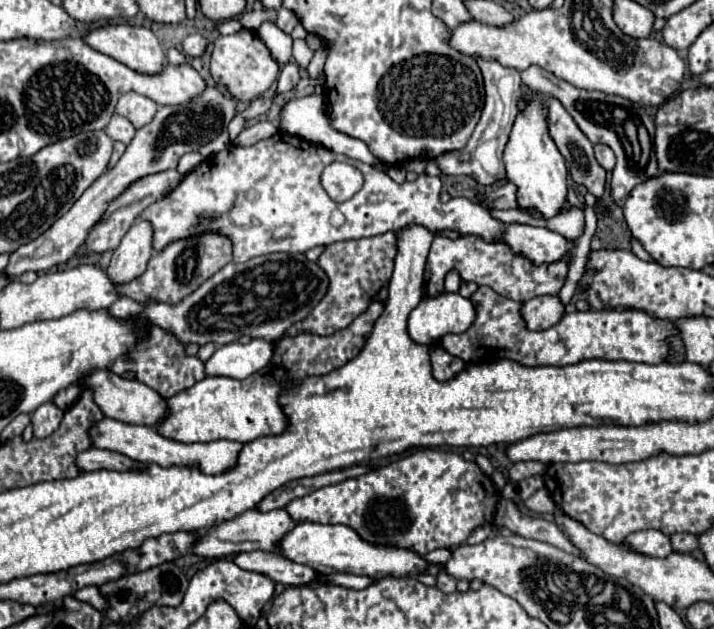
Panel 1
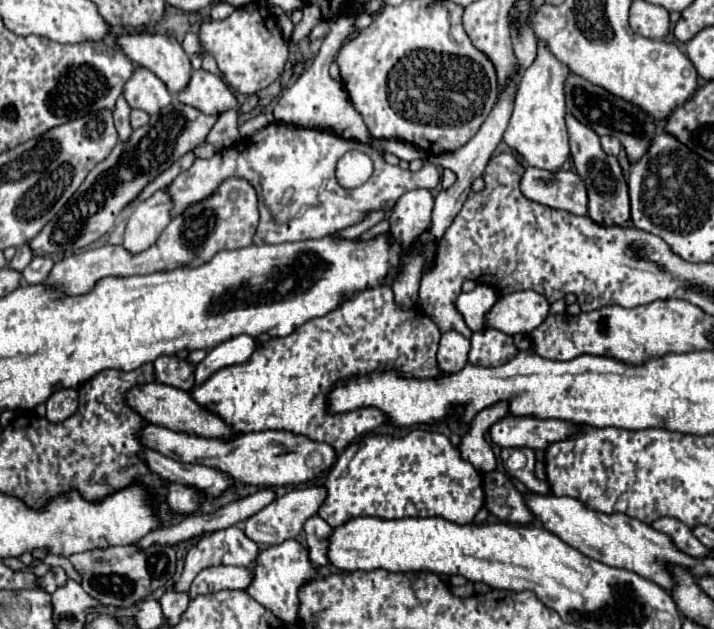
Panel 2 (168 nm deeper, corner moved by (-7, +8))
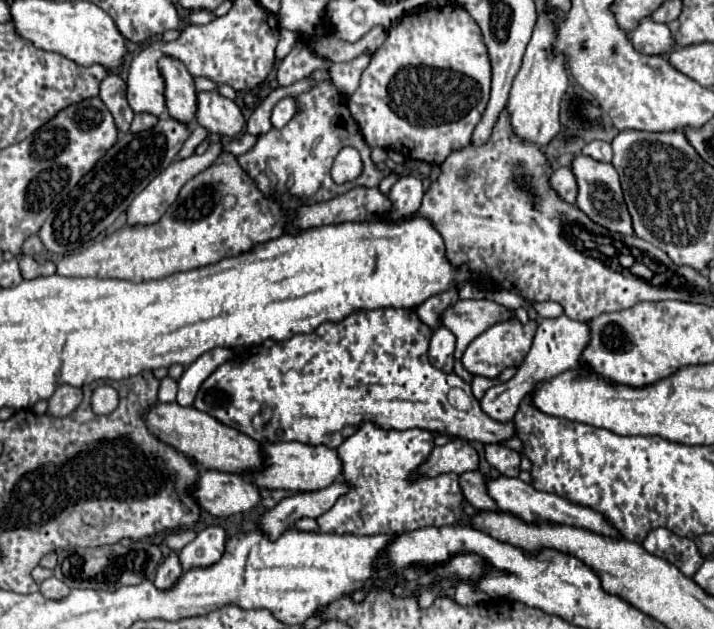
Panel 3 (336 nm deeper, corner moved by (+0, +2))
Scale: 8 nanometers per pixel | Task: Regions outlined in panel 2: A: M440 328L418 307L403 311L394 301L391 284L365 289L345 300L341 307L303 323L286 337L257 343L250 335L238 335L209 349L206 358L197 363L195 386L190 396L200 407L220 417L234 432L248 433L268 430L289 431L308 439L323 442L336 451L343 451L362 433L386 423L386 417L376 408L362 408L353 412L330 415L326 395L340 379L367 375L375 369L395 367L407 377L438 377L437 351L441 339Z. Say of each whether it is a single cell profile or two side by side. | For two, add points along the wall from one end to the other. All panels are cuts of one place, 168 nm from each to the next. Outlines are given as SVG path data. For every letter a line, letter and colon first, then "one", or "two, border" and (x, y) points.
A: two, border (257, 343), (246, 362), (224, 366), (195, 385)

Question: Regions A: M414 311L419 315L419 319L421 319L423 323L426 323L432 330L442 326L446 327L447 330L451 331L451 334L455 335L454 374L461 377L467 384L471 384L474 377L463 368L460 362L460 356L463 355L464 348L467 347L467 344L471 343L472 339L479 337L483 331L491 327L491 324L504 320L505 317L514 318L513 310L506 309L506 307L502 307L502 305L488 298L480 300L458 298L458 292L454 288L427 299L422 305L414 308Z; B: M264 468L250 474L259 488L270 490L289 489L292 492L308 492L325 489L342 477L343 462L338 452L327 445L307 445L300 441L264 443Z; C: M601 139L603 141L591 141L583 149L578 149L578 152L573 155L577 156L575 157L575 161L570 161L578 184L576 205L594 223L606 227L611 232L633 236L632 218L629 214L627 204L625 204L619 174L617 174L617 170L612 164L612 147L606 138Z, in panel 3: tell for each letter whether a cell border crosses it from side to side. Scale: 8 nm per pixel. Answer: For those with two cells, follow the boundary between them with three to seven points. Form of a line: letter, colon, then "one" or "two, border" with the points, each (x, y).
A: two, border (458, 299), (438, 316), (442, 325)
B: one
C: two, border (577, 152), (588, 155), (594, 160), (611, 164)

